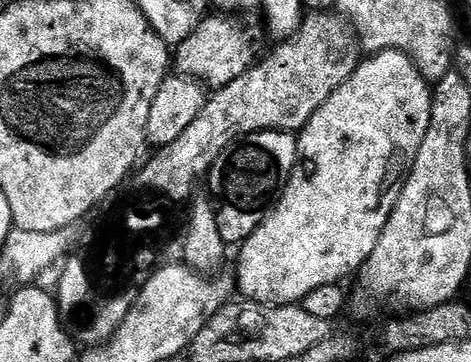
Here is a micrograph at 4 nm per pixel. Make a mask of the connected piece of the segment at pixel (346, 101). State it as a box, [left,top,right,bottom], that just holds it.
[236,51,432,306]

